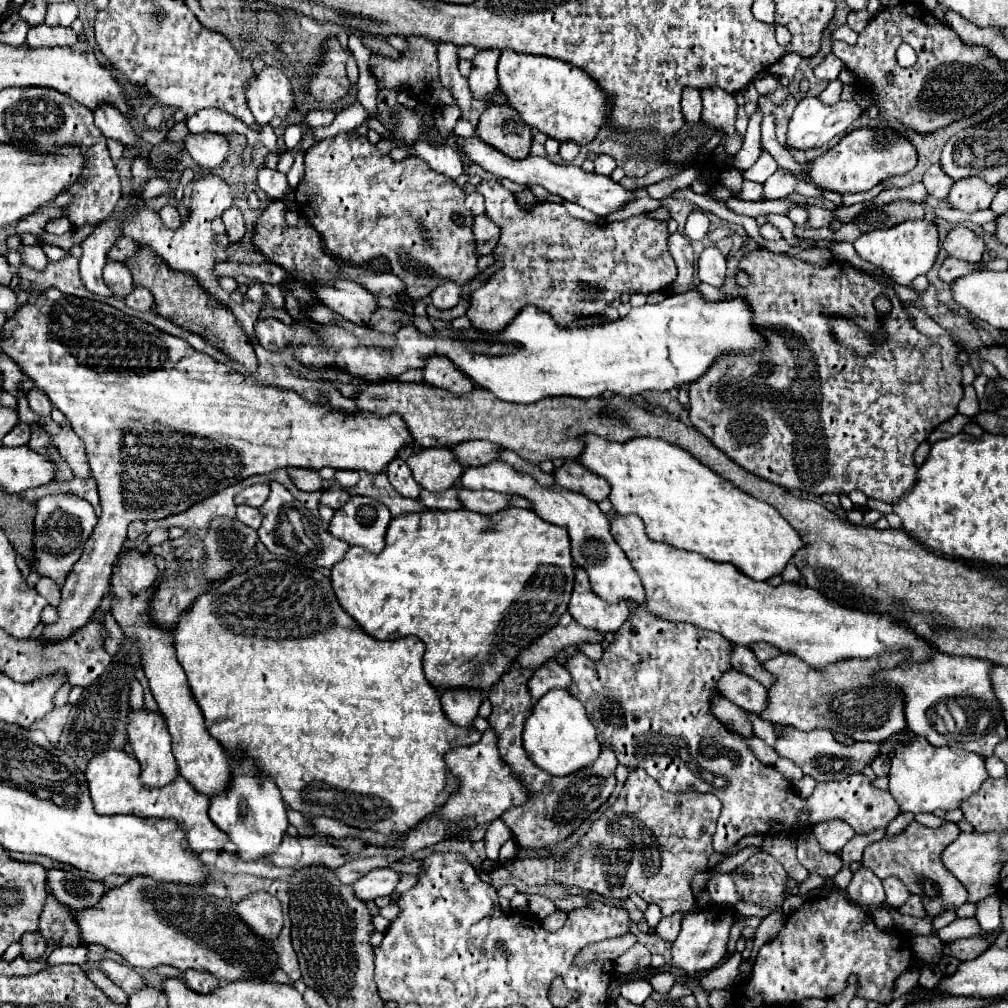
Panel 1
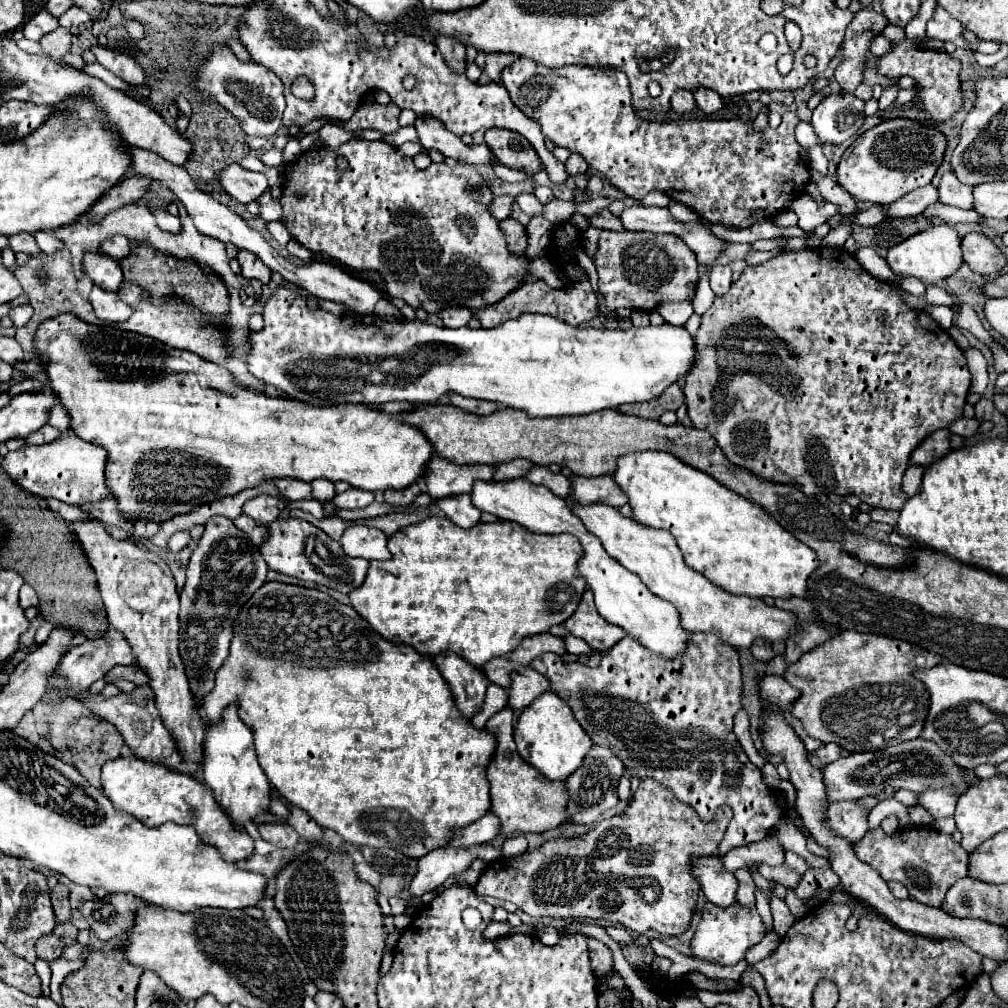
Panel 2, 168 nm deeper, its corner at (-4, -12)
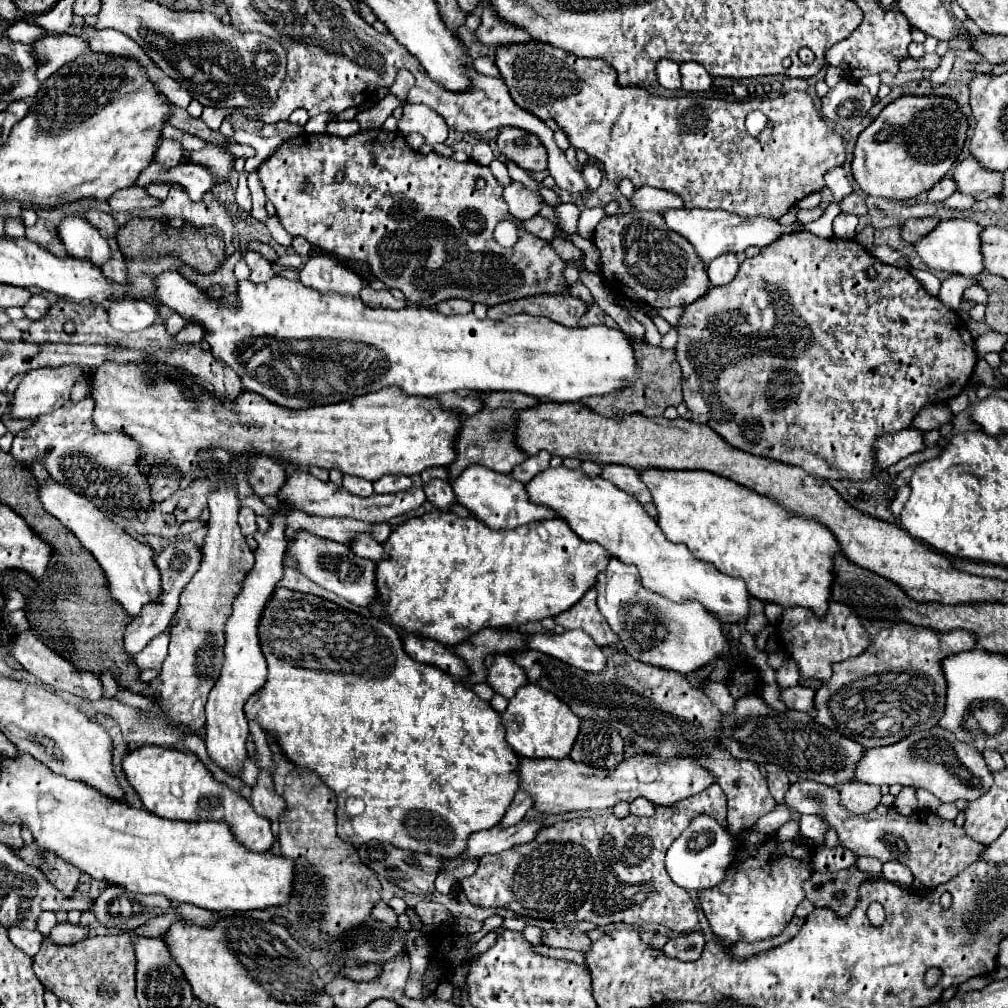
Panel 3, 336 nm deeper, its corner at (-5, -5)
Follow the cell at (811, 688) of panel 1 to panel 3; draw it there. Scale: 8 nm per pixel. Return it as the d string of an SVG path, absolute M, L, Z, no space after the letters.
M902 623L880 631L868 627L868 633L872 637L872 645L868 647L868 651L858 657L834 663L832 679L816 691L816 723L836 729L840 735L864 745L866 749L892 745L912 733L938 725L940 717L944 715L946 701L946 681L940 665L944 657L956 655L960 651L970 651L976 645L976 635L964 629L936 633L936 629L922 629L914 625L908 627L906 623Z

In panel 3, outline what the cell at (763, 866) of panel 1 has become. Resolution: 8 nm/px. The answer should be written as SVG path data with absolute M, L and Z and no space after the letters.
M848 867L836 873L814 873L806 883L804 891L814 907L832 909L838 917L848 917L858 901L858 887L868 881L866 873Z

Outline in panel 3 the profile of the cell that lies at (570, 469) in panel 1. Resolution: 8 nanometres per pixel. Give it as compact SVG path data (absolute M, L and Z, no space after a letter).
M608 465L608 467L602 469L602 477L610 479L620 489L632 493L642 505L652 503L652 495L648 493L648 487L640 481L640 471L638 469L622 467L622 465Z

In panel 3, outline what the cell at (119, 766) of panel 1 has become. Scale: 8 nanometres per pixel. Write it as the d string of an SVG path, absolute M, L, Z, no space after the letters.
M144 745L124 755L122 767L130 785L140 795L146 809L172 821L226 821L240 843L254 851L268 851L274 843L272 823L260 817L248 799L214 779L210 769L190 751L160 745Z

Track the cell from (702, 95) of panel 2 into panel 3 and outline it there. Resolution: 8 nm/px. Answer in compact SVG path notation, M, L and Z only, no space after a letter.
M692 61L680 63L680 79L682 79L682 89L690 93L708 91L712 87L712 77L708 75L708 71Z

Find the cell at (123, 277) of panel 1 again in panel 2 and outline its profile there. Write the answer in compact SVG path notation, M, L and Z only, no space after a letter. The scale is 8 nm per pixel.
M87 254L83 268L87 276L91 276L93 282L107 292L119 292L119 288L123 286L123 272L119 264L105 254Z

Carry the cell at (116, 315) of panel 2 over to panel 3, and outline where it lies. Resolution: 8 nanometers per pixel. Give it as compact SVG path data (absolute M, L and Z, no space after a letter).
M120 299L120 301L110 301L106 307L108 307L108 315L110 315L110 325L124 333L146 329L158 317L156 307L148 301Z

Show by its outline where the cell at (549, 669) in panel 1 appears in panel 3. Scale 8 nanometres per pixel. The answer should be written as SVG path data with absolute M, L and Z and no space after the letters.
M490 655L484 663L488 669L488 685L506 699L510 699L520 685L528 683L524 669L520 669L520 665L516 665L508 655Z

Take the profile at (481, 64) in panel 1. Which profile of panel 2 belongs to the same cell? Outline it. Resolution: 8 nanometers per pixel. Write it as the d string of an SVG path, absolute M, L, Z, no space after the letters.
M479 52L477 58L475 58L475 64L481 68L481 72L489 78L489 80L499 80L501 78L501 72L507 64L511 64L515 60L515 56L511 54L485 54L485 52Z

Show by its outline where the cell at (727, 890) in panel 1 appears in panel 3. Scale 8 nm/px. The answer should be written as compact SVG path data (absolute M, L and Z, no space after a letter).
M698 815L690 821L688 829L668 847L666 851L666 871L670 879L686 891L702 891L722 883L728 865L732 863L734 839L726 827L722 827L714 817Z

